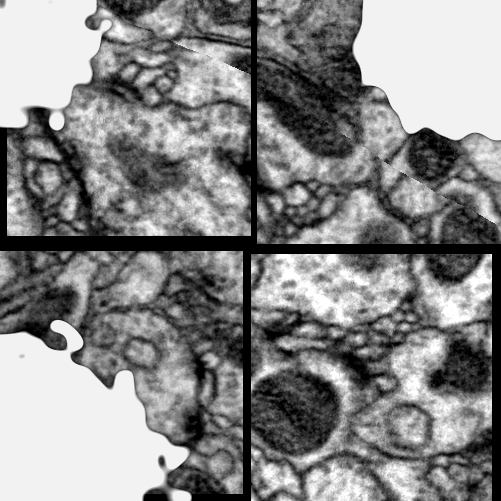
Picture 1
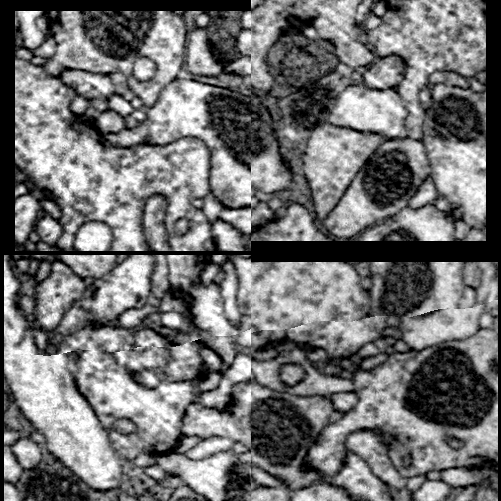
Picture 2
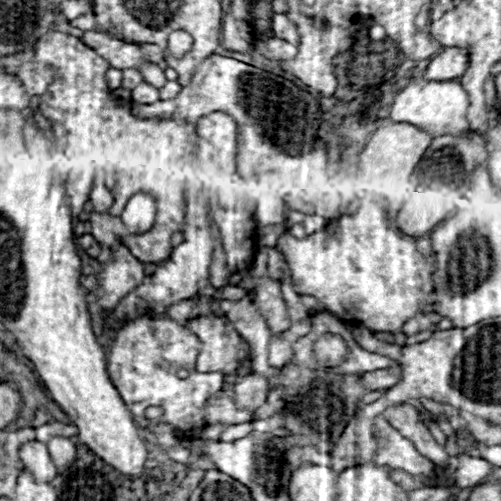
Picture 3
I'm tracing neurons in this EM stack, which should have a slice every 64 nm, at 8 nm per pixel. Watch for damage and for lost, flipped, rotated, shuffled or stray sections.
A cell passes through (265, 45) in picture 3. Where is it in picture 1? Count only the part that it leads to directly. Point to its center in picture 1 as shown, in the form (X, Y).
(272, 18)

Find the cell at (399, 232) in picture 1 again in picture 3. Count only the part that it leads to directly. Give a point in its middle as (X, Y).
(366, 274)

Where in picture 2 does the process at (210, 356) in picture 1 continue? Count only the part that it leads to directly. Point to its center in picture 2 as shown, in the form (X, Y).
(212, 380)

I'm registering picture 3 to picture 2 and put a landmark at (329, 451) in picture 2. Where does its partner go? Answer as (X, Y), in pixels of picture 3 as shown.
(374, 429)

